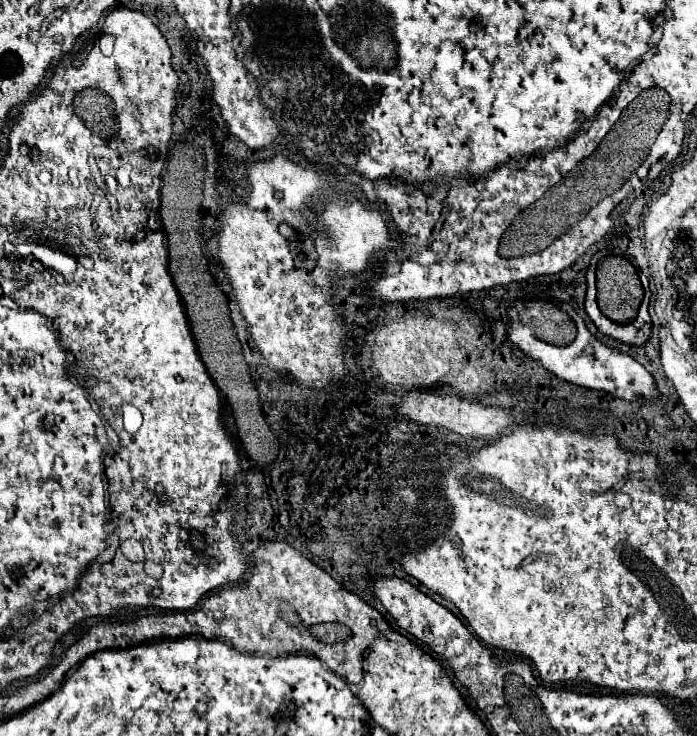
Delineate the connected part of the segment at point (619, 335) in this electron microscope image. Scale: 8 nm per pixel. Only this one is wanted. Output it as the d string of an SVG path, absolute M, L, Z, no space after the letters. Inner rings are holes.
M585 303L585 309L587 309L591 321L597 325L597 329L603 335L613 337L613 339L617 339L621 343L627 343L627 345L645 345L651 337L651 317L647 313L647 307L645 309L643 307L645 305L641 303L635 321L623 325L623 323L613 323L601 311L599 311L599 315L593 315L593 303Z

